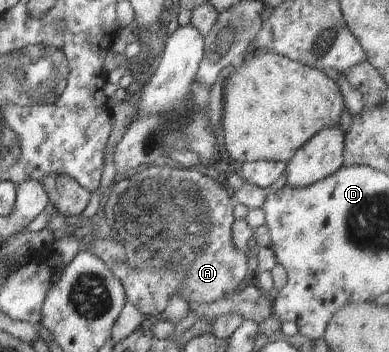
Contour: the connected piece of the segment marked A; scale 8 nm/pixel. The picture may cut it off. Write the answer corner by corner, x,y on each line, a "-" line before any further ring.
150,166
119,182
113,182
103,200
99,218
108,224
112,234
105,239
93,237
85,246
94,256
114,269
114,265
126,262
126,278
121,281
126,302
130,302
145,317
159,316
169,300
181,294
186,301
210,304
225,299
225,295
236,291
245,278
252,279
248,271
246,256
236,250
232,242
232,225
235,221
233,208
236,201
226,192
222,181
190,171
180,166

